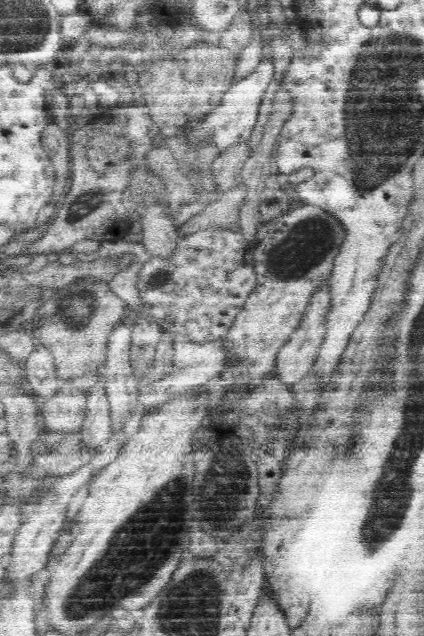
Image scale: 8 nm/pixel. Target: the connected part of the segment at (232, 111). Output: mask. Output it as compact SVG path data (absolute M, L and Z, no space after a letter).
M271 45L263 47L261 49L261 61L259 65L255 67L255 71L245 77L243 81L239 83L233 83L229 87L229 91L225 93L223 101L219 107L215 107L211 113L207 116L205 123L202 123L197 129L194 135L198 135L196 138L193 138L192 141L197 141L203 131L210 133L215 138L215 143L218 145L218 148L221 150L225 149L227 145L235 143L235 141L245 141L249 139L253 127L255 127L255 122L257 121L257 111L259 111L259 106L261 105L261 100L263 99L263 93L265 89L271 85L273 77L275 77L275 65L273 65L273 49Z

